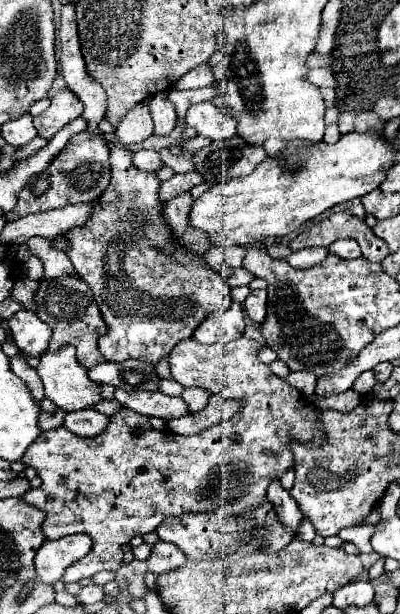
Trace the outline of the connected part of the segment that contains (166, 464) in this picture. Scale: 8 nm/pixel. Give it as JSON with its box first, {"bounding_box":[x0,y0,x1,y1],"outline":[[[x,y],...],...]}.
{"bounding_box":[23,337,323,583],"outline":[[[189,337],[173,347],[169,365],[177,383],[184,388],[200,387],[213,395],[222,389],[222,397],[245,402],[245,407],[229,421],[217,423],[199,435],[185,437],[157,431],[145,415],[121,409],[95,439],[83,439],[59,427],[43,431],[29,445],[23,463],[37,471],[43,485],[29,489],[23,499],[47,513],[43,521],[45,537],[57,539],[67,533],[87,533],[93,539],[89,555],[70,565],[60,580],[73,583],[99,571],[117,571],[123,561],[123,547],[135,535],[155,531],[169,515],[213,511],[215,499],[219,503],[219,493],[221,505],[237,499],[237,511],[261,505],[267,499],[267,483],[293,467],[289,439],[311,445],[323,443],[317,421],[319,409],[281,377],[273,375],[257,359],[259,349],[261,345],[247,337],[227,345],[201,345]]]}

